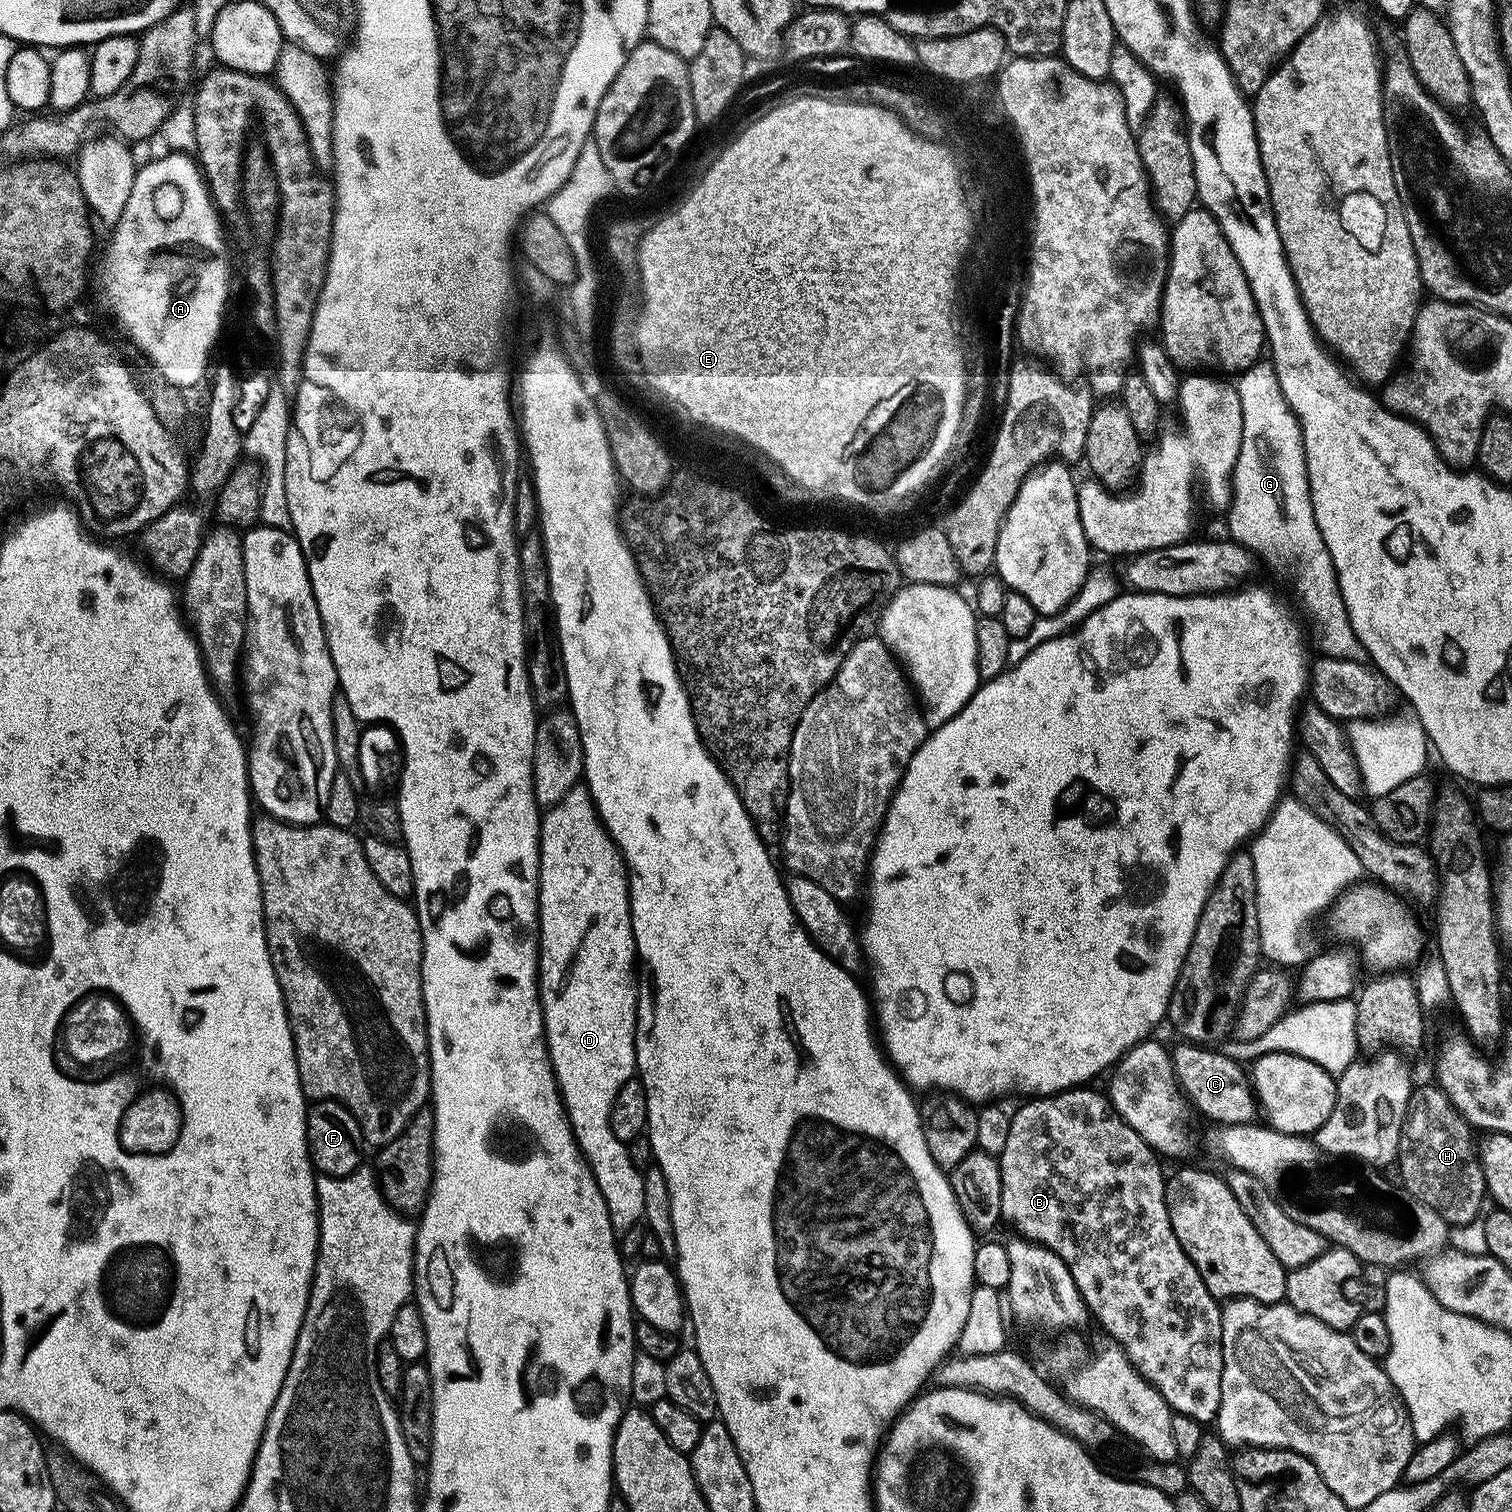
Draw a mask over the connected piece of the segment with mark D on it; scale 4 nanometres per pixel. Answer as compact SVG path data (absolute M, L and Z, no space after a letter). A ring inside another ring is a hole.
M577 786L569 790L564 798L556 805L549 807L543 813L540 822L540 918L538 921L538 951L540 953L540 967L538 969L538 983L540 986L540 1005L544 1011L544 1039L548 1045L548 1059L552 1065L552 1073L556 1075L556 1087L560 1090L560 1098L564 1101L564 1110L568 1113L568 1120L572 1123L572 1134L581 1152L590 1158L592 1175L596 1178L596 1185L604 1195L608 1207L608 1215L612 1217L612 1227L632 1228L641 1223L644 1214L644 1178L641 1169L632 1165L628 1157L626 1144L614 1136L611 1129L611 1108L620 1088L628 1080L637 1075L636 1067L636 1006L638 1003L638 972L632 969L632 960L637 959L636 939L632 937L632 915L628 912L628 877L626 865L616 847L612 843L604 825L600 822L600 815L596 813L596 804L587 787Z

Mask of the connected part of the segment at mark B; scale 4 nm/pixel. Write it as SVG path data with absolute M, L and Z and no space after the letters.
M1072 1086L1067 1090L1069 1092L1060 1092L1057 1096L1044 1096L1041 1100L1032 1100L1029 1104L1024 1104L1015 1113L1011 1113L1011 1120L1009 1122L1009 1133L1007 1135L1005 1148L999 1154L998 1159L1000 1162L1000 1173L1002 1174L1002 1206L1000 1207L1001 1217L1005 1221L1009 1220L1010 1223L1016 1226L1015 1231L1019 1235L1023 1236L1025 1240L1031 1240L1033 1244L1041 1244L1043 1248L1048 1248L1054 1254L1058 1254L1058 1258L1062 1258L1062 1262L1068 1264L1068 1268L1077 1278L1082 1278L1082 1295L1087 1301L1089 1309L1094 1310L1094 1320L1101 1324L1110 1335L1113 1336L1115 1343L1119 1347L1123 1348L1124 1355L1127 1356L1128 1360L1131 1361L1132 1365L1135 1366L1136 1371L1148 1381L1149 1384L1153 1384L1158 1390L1158 1394L1162 1394L1162 1398L1165 1402L1170 1405L1173 1413L1189 1416L1194 1418L1202 1426L1208 1426L1215 1421L1216 1415L1219 1410L1219 1402L1222 1399L1222 1370L1223 1370L1223 1358L1222 1358L1222 1318L1220 1317L1221 1305L1218 1303L1215 1296L1210 1294L1210 1290L1206 1286L1206 1282L1202 1282L1202 1274L1198 1274L1198 1270L1194 1266L1194 1262L1190 1259L1188 1255L1182 1250L1182 1246L1178 1242L1178 1238L1174 1234L1172 1229L1172 1223L1168 1217L1168 1203L1164 1197L1164 1189L1166 1187L1166 1172L1160 1169L1160 1164L1156 1159L1158 1159L1157 1153L1153 1151L1150 1145L1147 1144L1143 1138L1140 1137L1138 1133L1135 1132L1128 1125L1122 1117L1116 1113L1115 1109L1112 1108L1112 1103L1108 1099L1107 1095L1103 1091L1095 1092L1094 1089L1088 1088L1092 1086Z

